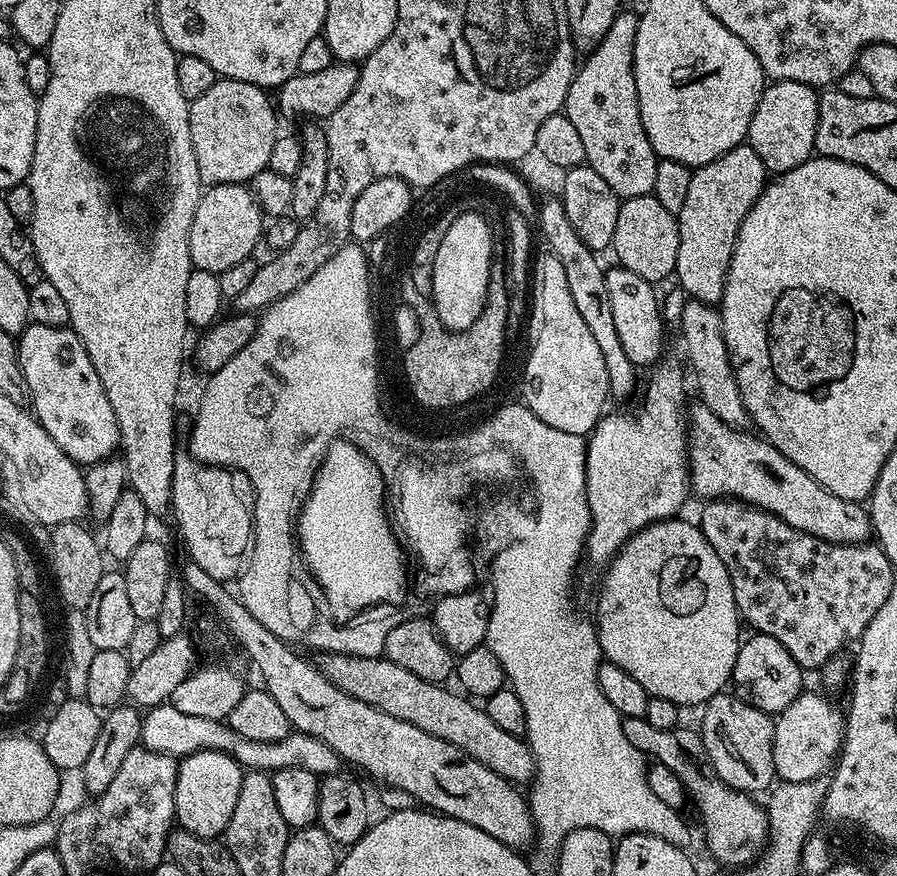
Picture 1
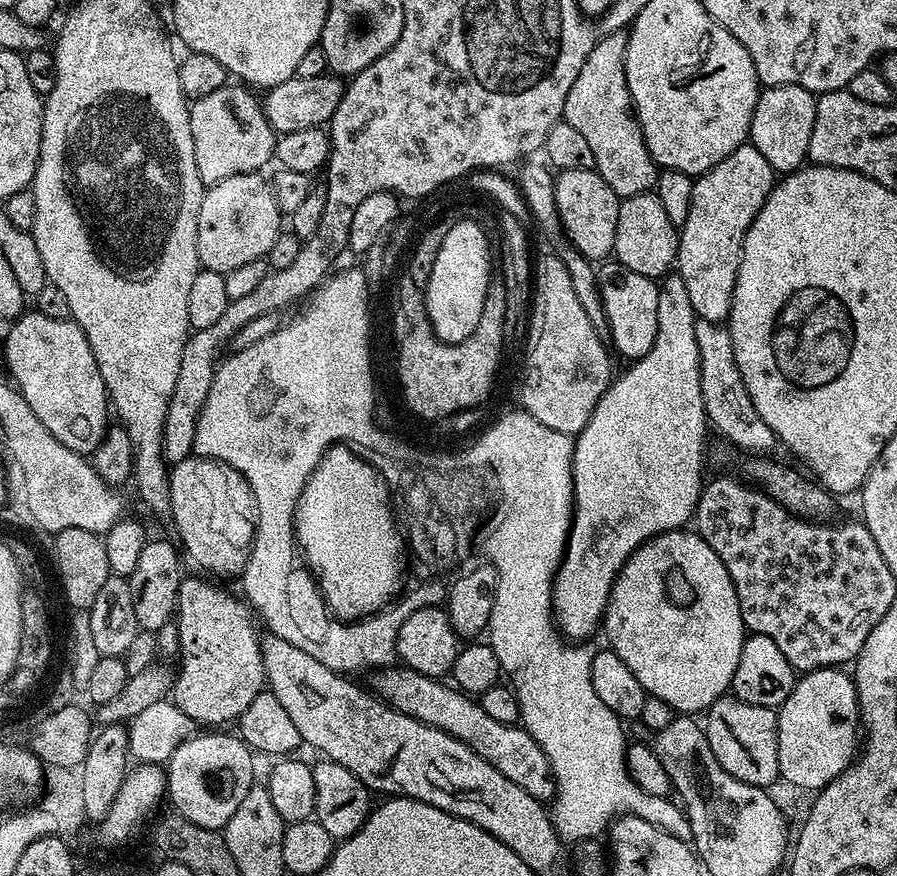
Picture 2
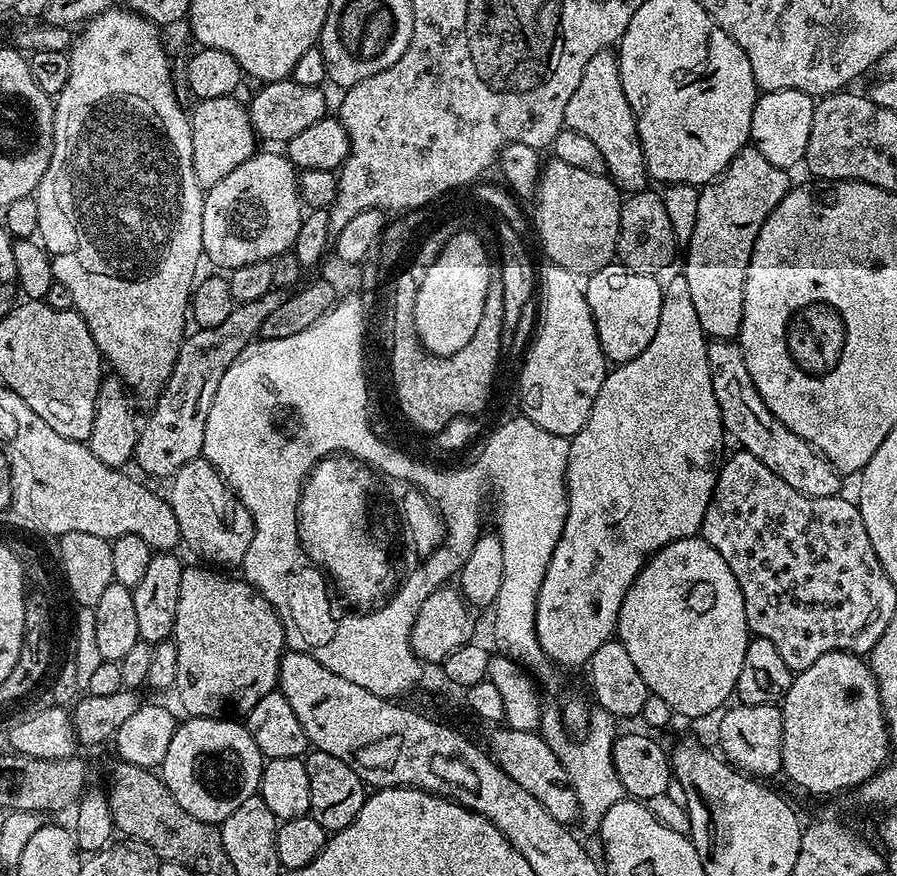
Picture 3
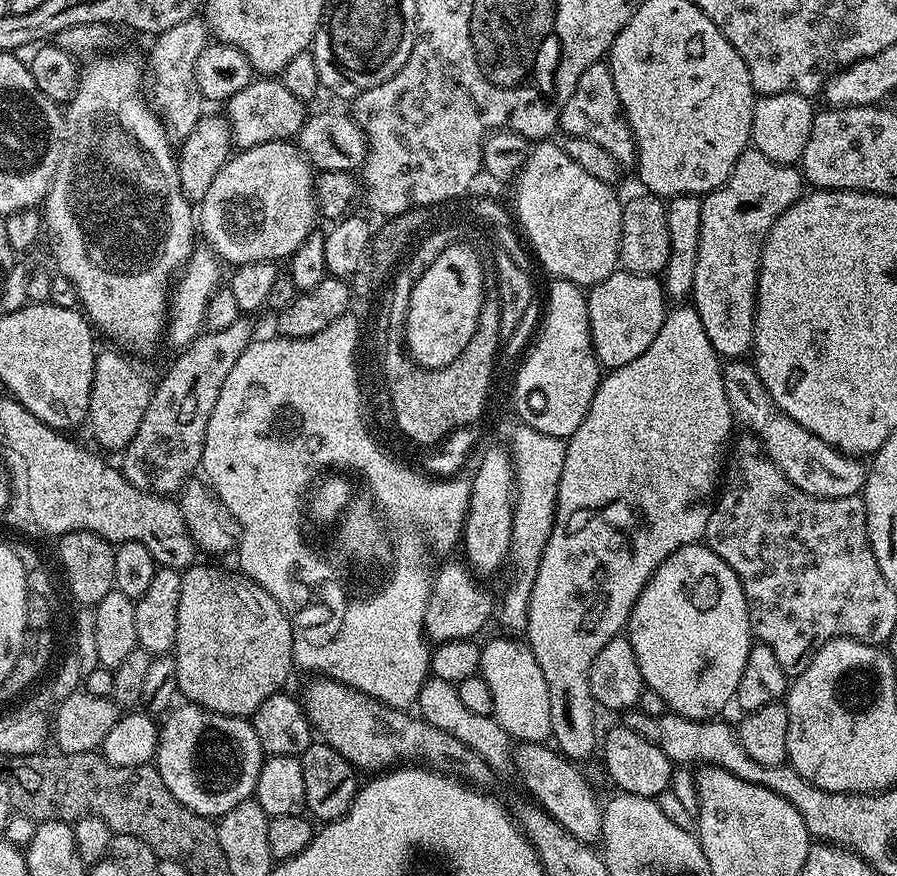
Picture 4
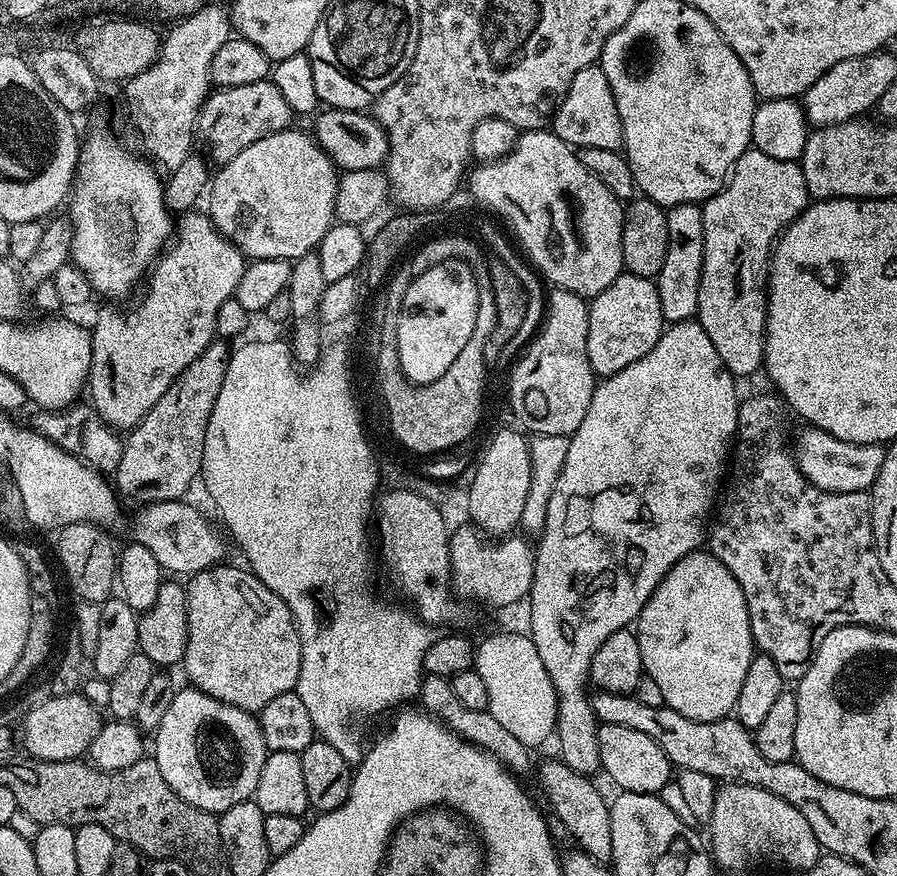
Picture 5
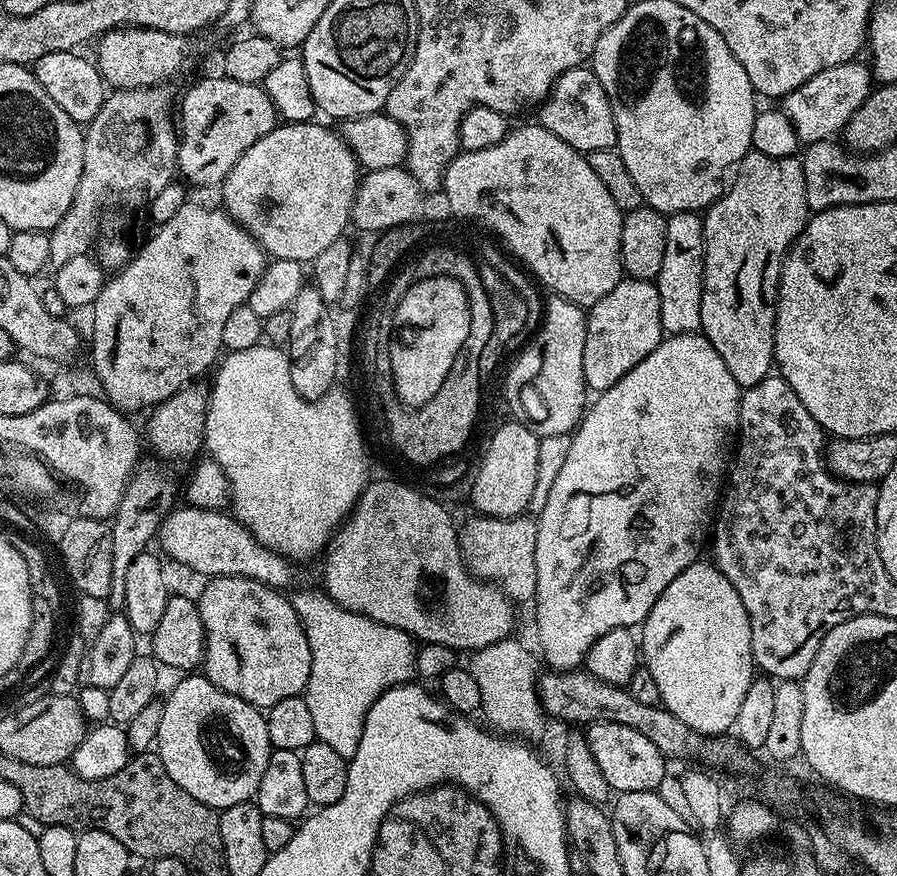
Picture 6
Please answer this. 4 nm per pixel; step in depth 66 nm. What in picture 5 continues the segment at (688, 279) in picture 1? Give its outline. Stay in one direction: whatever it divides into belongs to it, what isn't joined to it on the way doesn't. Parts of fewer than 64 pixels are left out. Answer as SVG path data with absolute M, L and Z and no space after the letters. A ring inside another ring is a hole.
M749 147L720 191L703 201L704 261L696 316L710 334L718 358L737 378L761 371L768 317L768 274L772 249L781 231L808 207L810 197L799 163L779 160Z

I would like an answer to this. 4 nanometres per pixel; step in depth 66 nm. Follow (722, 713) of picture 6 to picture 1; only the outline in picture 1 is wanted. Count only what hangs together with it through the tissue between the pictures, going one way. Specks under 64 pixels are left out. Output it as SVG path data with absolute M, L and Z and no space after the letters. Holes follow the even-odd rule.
M673 518L670 520L659 520L650 526L646 526L638 534L631 536L618 550L618 554L613 558L611 564L607 565L604 581L600 584L600 597L596 600L596 616L594 623L596 625L596 637L600 643L601 657L607 663L614 666L622 666L626 674L630 674L646 690L649 696L658 698L667 698L670 702L687 706L687 704L697 704L703 706L707 704L710 698L714 698L719 692L725 691L729 687L734 670L734 662L738 658L738 650L742 643L740 628L742 621L740 611L734 602L734 586L730 586L730 574L726 574L726 566L722 566L722 558L714 554L714 546L706 542L702 534L699 523L688 520Z

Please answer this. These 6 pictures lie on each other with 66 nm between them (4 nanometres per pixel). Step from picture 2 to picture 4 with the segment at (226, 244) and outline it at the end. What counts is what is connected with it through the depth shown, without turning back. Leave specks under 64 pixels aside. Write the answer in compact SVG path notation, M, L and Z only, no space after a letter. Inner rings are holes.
M271 140L237 151L214 174L210 190L198 204L199 235L228 266L291 258L314 230L315 220L314 169L295 143L287 140Z

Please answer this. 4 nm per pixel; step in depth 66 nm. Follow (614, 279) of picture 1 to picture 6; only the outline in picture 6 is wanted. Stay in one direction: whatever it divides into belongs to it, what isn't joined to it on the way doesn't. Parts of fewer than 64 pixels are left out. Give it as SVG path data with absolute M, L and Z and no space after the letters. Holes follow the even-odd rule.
M621 278L610 294L586 312L586 350L582 350L582 370L593 393L605 392L646 358L665 339L660 313L660 295L650 280Z

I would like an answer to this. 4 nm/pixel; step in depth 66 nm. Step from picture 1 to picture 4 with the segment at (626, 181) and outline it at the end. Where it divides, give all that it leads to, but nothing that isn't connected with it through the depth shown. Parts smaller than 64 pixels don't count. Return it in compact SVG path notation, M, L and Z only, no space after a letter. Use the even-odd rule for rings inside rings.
M601 62L590 66L586 74L578 78L578 86L574 86L574 94L570 94L560 115L559 131L568 136L587 138L597 146L602 146L602 150L606 150L606 154L610 154L610 158L614 158L621 166L632 166L636 163L636 143L632 137L632 127L624 117L624 107L618 98L618 90L614 87L614 74L609 70L607 63Z

